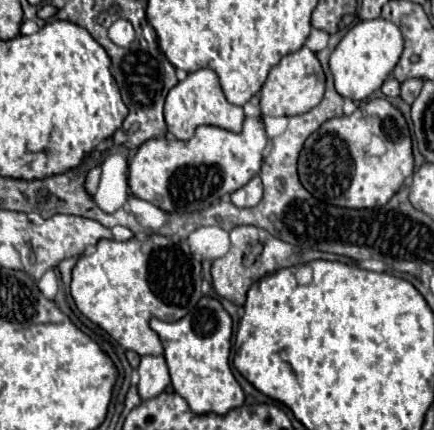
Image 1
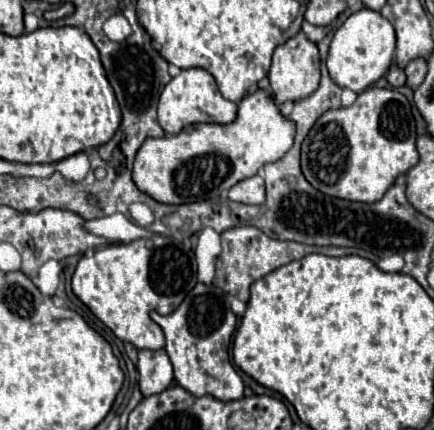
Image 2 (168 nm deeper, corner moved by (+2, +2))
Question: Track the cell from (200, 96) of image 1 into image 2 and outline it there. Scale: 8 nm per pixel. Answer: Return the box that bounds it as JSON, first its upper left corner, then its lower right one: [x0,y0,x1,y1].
[159,68,237,134]

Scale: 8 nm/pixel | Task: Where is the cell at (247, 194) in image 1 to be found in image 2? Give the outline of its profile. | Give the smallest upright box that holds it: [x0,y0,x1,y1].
[229,174,265,204]

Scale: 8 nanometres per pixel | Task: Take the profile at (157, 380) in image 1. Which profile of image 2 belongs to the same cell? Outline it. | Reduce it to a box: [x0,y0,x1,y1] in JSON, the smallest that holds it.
[137,350,173,396]

